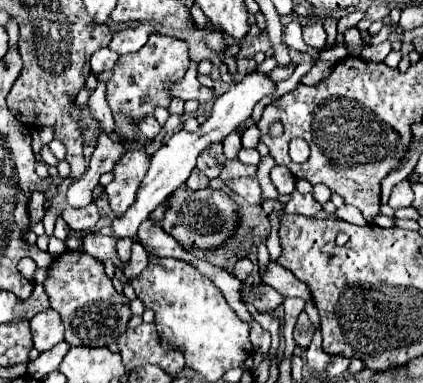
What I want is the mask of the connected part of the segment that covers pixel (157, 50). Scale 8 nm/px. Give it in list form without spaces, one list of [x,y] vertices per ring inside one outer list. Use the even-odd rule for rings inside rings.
[[[156,34],[150,36],[150,40],[138,52],[118,58],[118,62],[114,66],[114,74],[106,86],[108,88],[106,102],[112,108],[112,114],[114,114],[114,120],[118,126],[116,132],[122,138],[122,142],[134,142],[136,126],[132,124],[132,120],[138,120],[138,118],[154,112],[156,106],[168,108],[172,96],[166,86],[184,78],[188,66],[190,66],[188,44],[178,38],[156,36]]]

